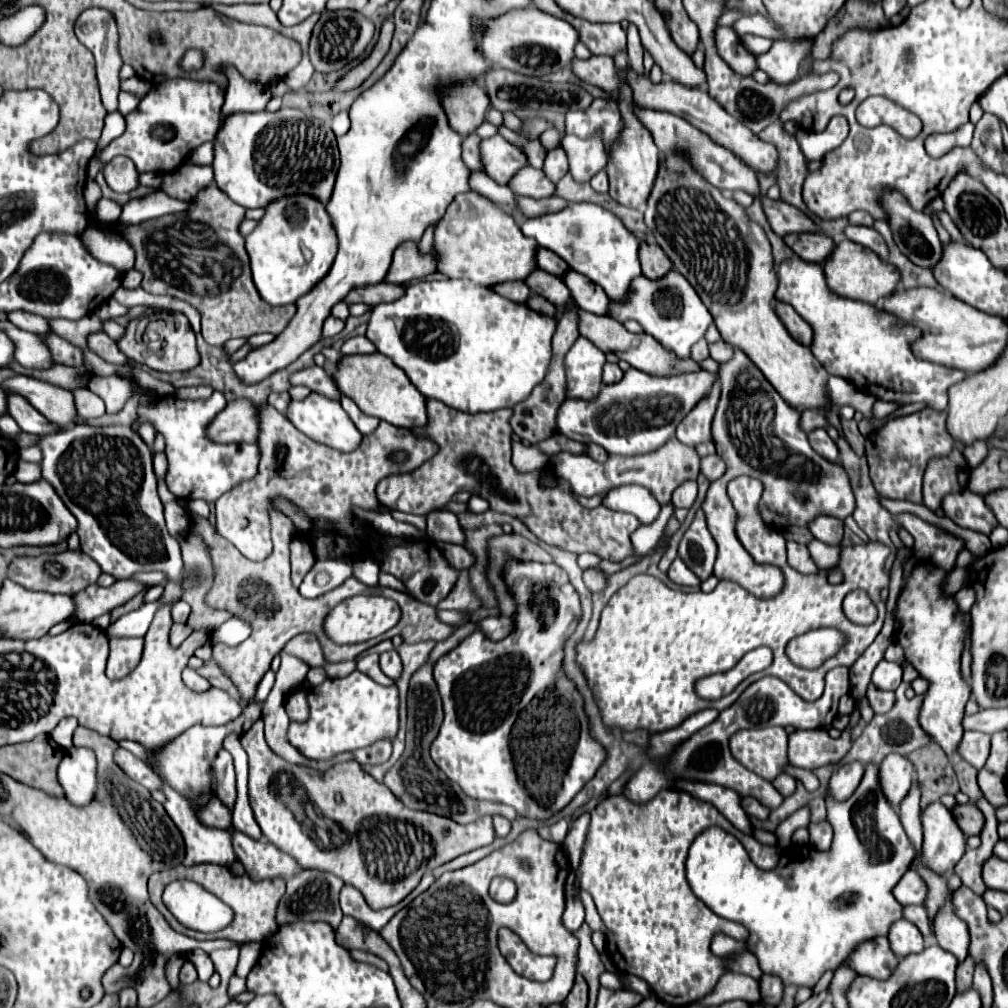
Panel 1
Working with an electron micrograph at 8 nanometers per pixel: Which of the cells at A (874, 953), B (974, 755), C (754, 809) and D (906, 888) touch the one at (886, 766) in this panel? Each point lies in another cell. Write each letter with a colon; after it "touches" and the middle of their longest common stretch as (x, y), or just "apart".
A: apart
B: apart
C: apart
D: apart

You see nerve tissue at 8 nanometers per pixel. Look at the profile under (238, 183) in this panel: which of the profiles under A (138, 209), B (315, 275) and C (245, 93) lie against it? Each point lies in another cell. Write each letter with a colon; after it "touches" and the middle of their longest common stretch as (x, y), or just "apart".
A: apart
B: touches (298, 194)
C: touches (243, 112)

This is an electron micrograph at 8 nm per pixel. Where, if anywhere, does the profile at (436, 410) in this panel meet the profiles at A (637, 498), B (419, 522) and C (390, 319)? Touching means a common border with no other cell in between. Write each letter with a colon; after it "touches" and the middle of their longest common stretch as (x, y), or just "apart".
A: touches (623, 511)
B: touches (408, 512)
C: touches (455, 408)

